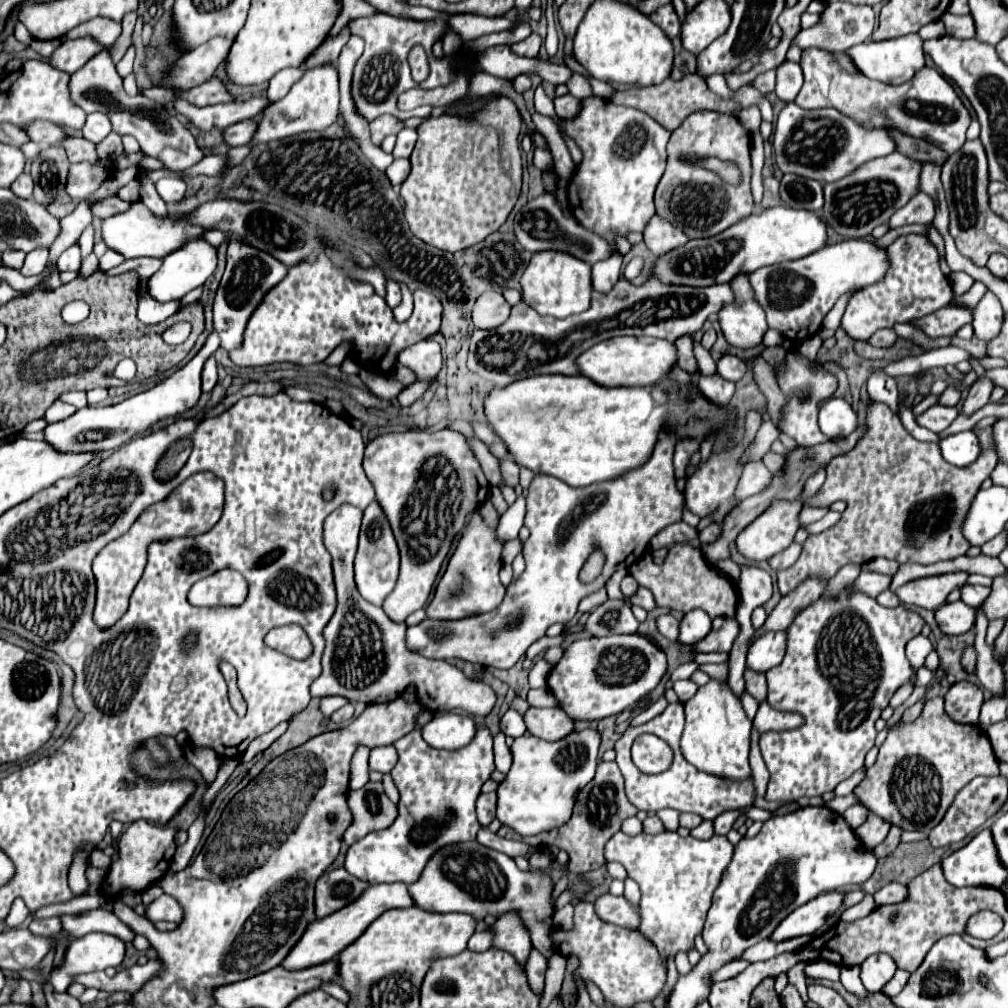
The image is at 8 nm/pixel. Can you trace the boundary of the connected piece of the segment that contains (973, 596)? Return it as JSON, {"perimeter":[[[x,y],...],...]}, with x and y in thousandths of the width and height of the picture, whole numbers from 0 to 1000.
{"perimeter":[[[957,579],[953,583],[953,595],[965,603],[969,603],[973,597],[977,597],[977,593],[981,591],[983,583],[977,583],[977,581],[963,581],[963,579]]]}

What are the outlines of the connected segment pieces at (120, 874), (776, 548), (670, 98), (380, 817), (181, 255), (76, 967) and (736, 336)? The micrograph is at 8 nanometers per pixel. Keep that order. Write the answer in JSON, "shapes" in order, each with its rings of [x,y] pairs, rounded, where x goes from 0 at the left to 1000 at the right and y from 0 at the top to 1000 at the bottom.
{"shapes":[[[[146,813],[132,815],[120,827],[118,851],[110,857],[106,873],[102,875],[102,885],[114,891],[120,881],[132,881],[134,885],[140,885],[146,879],[150,879],[152,875],[156,875],[164,867],[164,863],[168,859],[166,849],[172,849],[172,843],[174,843],[172,829],[174,829],[174,825],[176,825],[174,821],[168,821],[168,819],[160,821],[160,819],[154,819],[154,817],[146,815]]],[[[775,496],[775,500],[767,500],[763,508],[757,508],[731,532],[731,548],[745,558],[757,558],[777,548],[793,526],[791,510],[795,504],[795,496],[787,496],[783,500]]],[[[682,73],[678,75],[678,79],[670,81],[668,77],[662,77],[658,83],[652,83],[648,87],[626,87],[626,89],[612,89],[606,93],[604,97],[608,103],[616,103],[616,105],[626,105],[632,107],[640,113],[644,113],[648,119],[652,119],[656,125],[660,125],[662,129],[670,129],[676,119],[680,119],[684,113],[691,111],[691,109],[713,109],[719,113],[727,113],[733,115],[733,103],[725,101],[725,99],[713,99],[711,95],[707,95],[701,87],[701,83],[697,79],[691,79],[691,73]]],[[[364,776],[360,782],[348,784],[346,802],[350,815],[340,827],[344,839],[356,835],[366,825],[386,821],[394,812],[394,800],[384,792],[378,776]]],[[[203,236],[189,238],[188,242],[182,242],[176,250],[170,250],[168,254],[162,256],[162,264],[146,280],[148,292],[160,300],[182,296],[191,286],[201,284],[205,276],[213,270],[213,266],[215,266],[215,246],[209,244]]],[[[84,927],[70,933],[59,958],[51,962],[51,976],[57,984],[64,984],[74,968],[108,958],[118,958],[124,948],[124,935],[110,927]]],[[[735,270],[723,280],[729,298],[717,302],[713,308],[713,321],[723,341],[733,345],[745,345],[755,339],[761,327],[759,310],[749,298],[747,286],[743,282],[743,272]]]]}

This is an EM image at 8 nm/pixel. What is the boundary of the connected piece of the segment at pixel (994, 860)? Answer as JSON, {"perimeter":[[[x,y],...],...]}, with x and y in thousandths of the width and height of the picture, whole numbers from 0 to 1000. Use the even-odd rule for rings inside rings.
{"perimeter":[[[973,823],[959,839],[955,839],[953,843],[945,845],[943,849],[939,849],[934,855],[934,859],[936,859],[936,867],[938,867],[939,875],[945,877],[945,879],[949,879],[949,881],[955,881],[955,879],[983,879],[983,881],[993,881],[993,877],[999,871],[999,861],[991,853],[989,839],[985,835],[983,823]]]}

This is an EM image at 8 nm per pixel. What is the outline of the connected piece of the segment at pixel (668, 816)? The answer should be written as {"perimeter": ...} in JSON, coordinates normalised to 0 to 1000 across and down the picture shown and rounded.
{"perimeter":[[[654,804],[652,806],[652,810],[658,813],[660,821],[666,825],[670,825],[674,821],[674,808],[676,806],[672,806],[672,804]]]}

